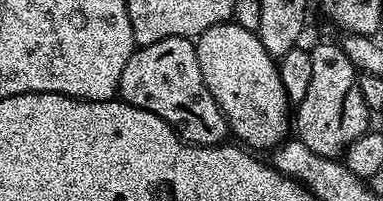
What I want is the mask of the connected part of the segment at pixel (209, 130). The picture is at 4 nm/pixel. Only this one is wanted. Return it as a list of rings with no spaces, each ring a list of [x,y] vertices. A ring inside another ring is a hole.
[[[169,37],[151,45],[135,48],[124,63],[124,75],[120,75],[118,91],[121,100],[152,111],[164,123],[177,131],[178,136],[191,145],[221,145],[227,140],[226,117],[220,111],[212,91],[200,75],[200,63],[194,50],[195,42],[188,37]]]

